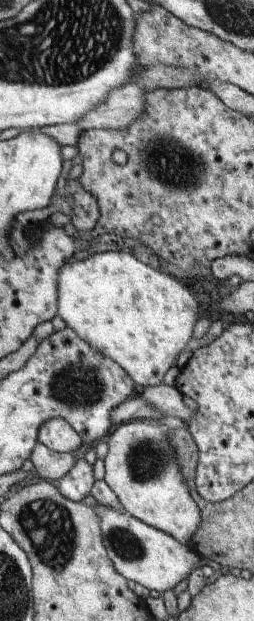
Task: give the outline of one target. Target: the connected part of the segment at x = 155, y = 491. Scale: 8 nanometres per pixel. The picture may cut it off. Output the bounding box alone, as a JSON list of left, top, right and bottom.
[104,420,201,545]

